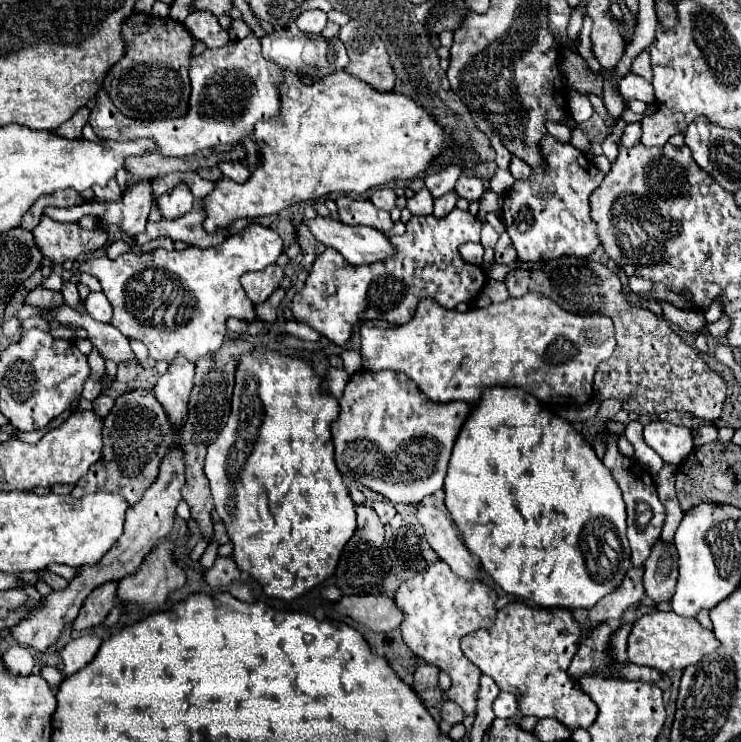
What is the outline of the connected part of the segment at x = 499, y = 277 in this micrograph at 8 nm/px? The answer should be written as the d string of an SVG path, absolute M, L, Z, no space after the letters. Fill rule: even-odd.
M494 264L488 272L488 278L494 280L494 282L504 282L506 280L506 274L510 272L510 266L508 264Z

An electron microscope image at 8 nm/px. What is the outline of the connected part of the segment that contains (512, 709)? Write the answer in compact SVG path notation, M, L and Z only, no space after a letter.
M500 692L500 696L494 702L494 714L498 718L512 718L518 712L518 698L510 692Z

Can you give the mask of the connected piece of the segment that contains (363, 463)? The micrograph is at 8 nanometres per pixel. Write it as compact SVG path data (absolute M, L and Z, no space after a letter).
M360 370L350 376L346 390L340 398L340 406L342 412L338 420L332 424L332 438L336 446L336 466L342 472L342 476L350 476L358 480L360 484L382 494L394 504L422 502L426 496L434 494L444 486L448 458L454 440L460 432L460 426L468 416L470 404L462 400L452 400L446 404L432 402L402 372Z

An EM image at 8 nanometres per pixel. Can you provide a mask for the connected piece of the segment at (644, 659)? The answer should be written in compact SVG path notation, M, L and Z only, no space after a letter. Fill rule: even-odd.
M656 610L654 614L642 616L634 622L634 628L628 638L628 658L632 664L656 668L660 672L684 670L706 654L712 654L718 646L720 642L716 640L716 636L710 630L702 628L696 618L682 618L674 612Z

